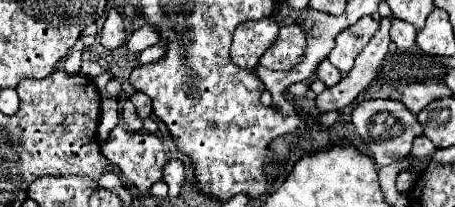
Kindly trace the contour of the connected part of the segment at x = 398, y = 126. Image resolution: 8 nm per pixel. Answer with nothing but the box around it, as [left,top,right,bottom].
[353,100,423,166]

